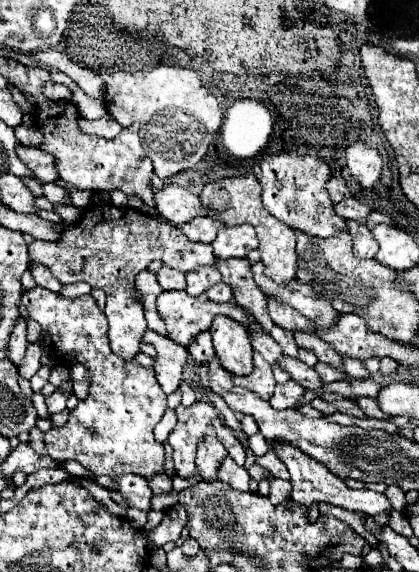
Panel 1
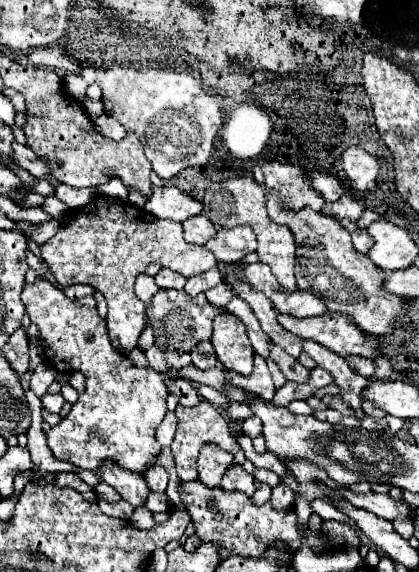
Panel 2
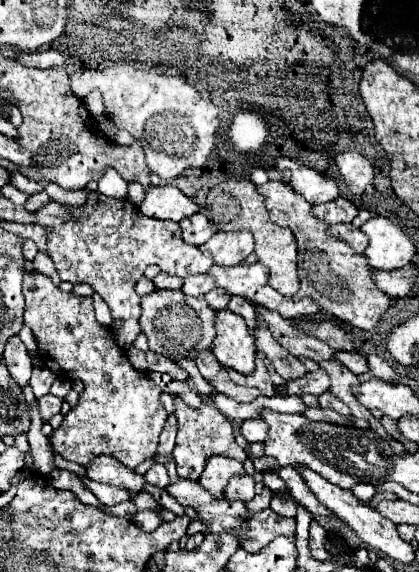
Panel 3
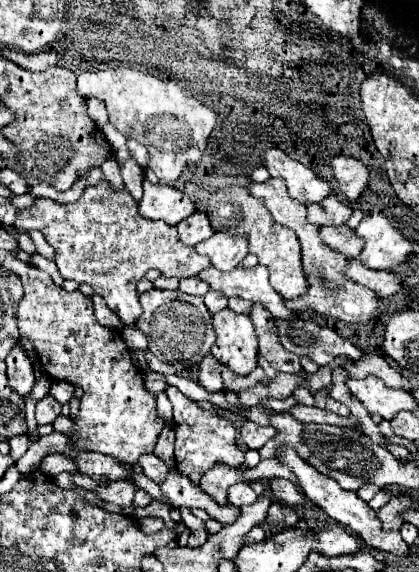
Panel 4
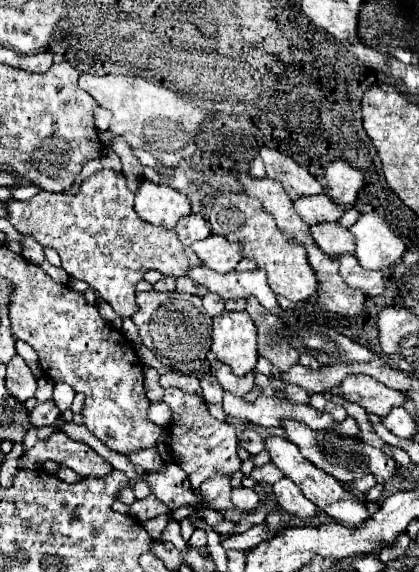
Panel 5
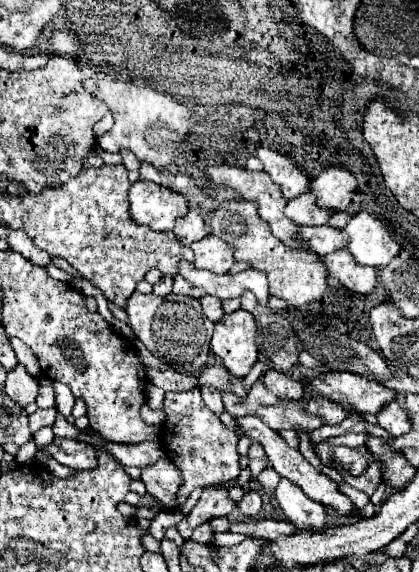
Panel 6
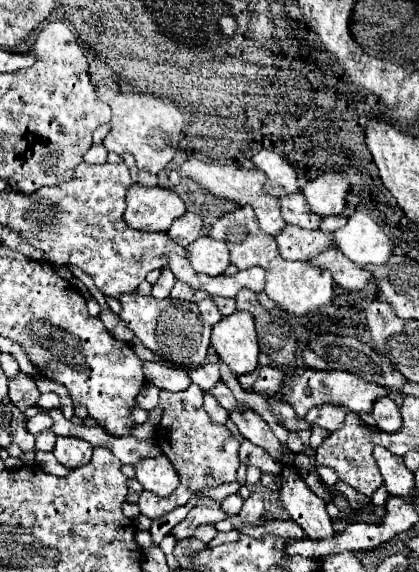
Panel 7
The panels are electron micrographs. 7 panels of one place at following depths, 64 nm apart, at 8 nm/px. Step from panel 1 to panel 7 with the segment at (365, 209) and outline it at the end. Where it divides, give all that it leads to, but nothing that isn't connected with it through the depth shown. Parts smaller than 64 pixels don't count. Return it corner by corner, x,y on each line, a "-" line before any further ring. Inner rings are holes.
302,192
280,198
280,204
282,204
282,216
288,224
294,224
300,228
310,228
310,230
320,228
322,216
316,216
312,210
306,208

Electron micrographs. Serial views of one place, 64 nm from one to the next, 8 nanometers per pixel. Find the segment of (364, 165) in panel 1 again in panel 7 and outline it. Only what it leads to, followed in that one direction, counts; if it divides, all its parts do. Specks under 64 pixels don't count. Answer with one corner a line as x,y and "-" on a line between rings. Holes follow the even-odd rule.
324,172
316,180
310,180
302,190
308,208
320,216
342,214
348,192
350,180
338,172

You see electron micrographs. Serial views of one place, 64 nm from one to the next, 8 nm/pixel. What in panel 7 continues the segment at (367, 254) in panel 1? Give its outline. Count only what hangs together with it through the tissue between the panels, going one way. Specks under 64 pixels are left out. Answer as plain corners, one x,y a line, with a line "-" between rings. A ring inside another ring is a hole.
286,226
282,234
276,236
278,248
286,260
310,260
320,252
334,246
334,234
324,230
304,230
296,226

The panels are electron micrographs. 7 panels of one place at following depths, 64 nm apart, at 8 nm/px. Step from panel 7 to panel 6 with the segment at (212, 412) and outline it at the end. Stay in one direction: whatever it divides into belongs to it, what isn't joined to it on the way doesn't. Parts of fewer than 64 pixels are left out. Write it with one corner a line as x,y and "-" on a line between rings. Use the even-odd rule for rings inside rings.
200,386
200,390
202,390
202,398
204,398
206,406
208,406
214,414
224,412
222,396
220,396
220,390
218,390
218,388
212,388
212,386

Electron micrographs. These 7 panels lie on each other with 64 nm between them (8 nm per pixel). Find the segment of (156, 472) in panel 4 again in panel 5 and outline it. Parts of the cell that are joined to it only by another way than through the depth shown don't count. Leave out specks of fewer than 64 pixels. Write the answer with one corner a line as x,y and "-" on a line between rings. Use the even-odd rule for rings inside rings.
148,448
148,450
142,450
142,452
134,452
134,454
128,456
128,460
132,464
142,466
144,472
156,472
156,468
164,468
164,462
158,456
156,448

